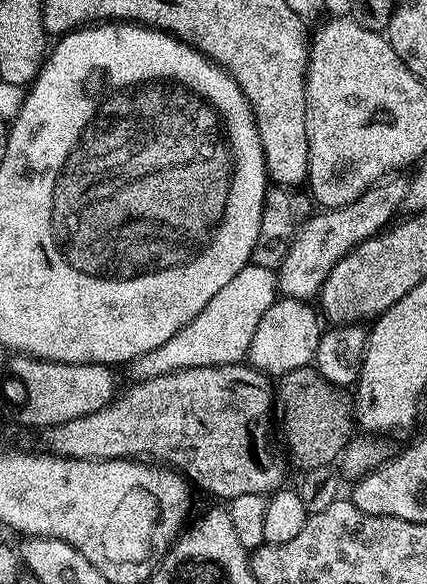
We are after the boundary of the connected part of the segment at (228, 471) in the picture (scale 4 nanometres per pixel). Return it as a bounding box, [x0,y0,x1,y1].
[47,362,285,500]

